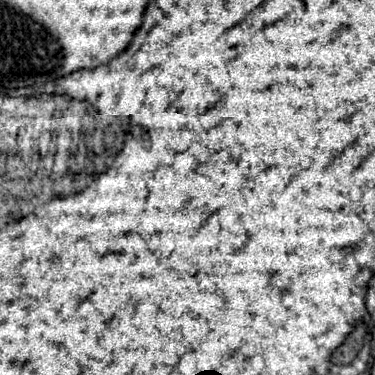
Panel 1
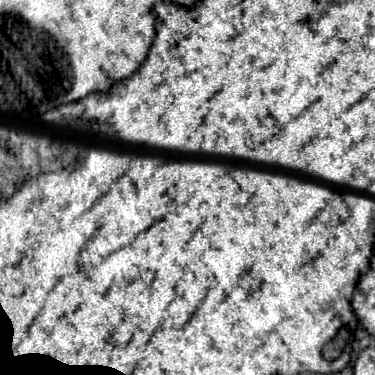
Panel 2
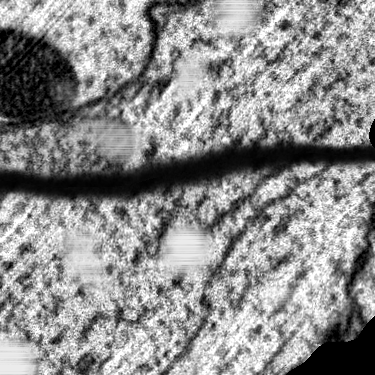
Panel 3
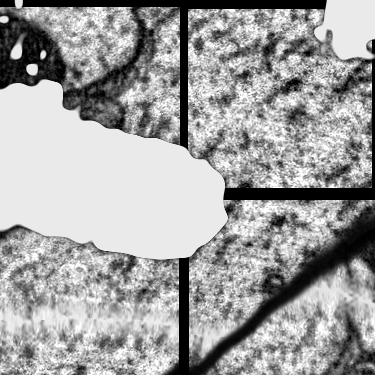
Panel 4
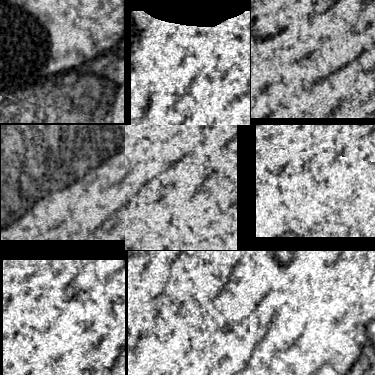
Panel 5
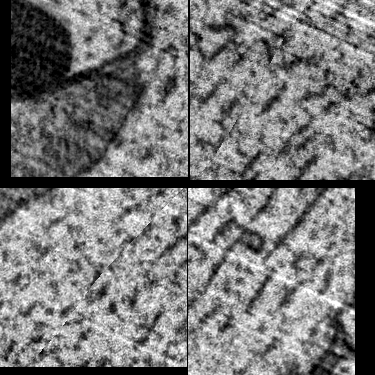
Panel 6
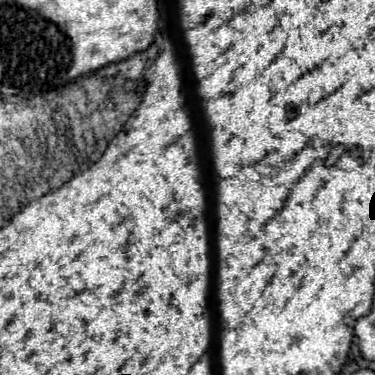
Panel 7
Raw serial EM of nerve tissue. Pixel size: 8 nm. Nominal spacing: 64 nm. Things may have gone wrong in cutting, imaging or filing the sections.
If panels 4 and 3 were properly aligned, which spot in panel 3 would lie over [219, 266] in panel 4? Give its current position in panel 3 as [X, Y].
[212, 201]

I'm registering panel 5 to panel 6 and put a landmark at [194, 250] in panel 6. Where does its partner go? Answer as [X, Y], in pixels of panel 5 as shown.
[226, 262]

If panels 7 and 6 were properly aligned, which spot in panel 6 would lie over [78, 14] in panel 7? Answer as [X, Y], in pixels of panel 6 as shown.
[73, 14]

